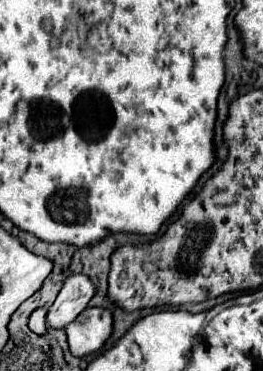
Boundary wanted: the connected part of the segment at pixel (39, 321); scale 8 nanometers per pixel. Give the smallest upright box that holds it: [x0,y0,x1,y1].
[29,309,47,335]

